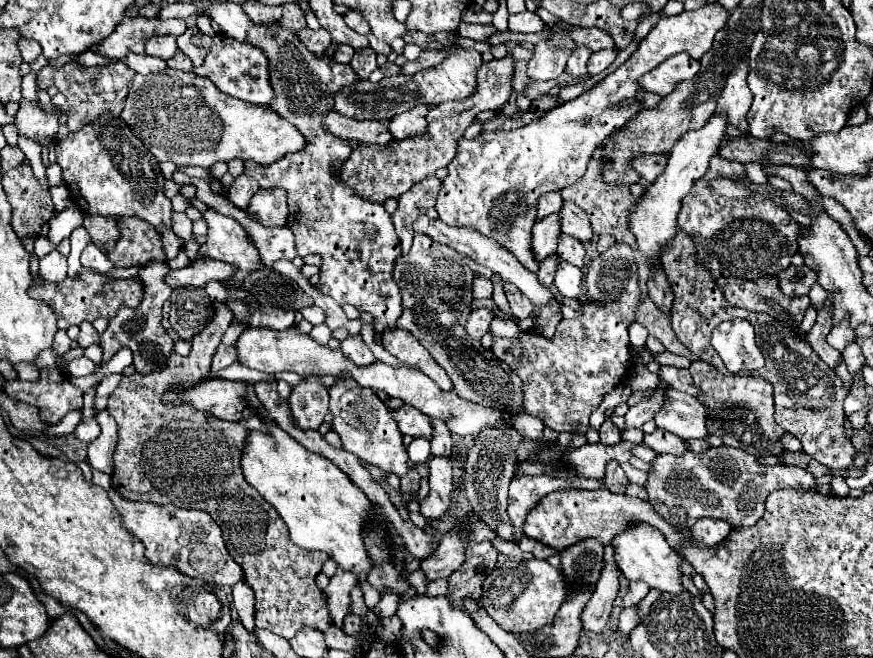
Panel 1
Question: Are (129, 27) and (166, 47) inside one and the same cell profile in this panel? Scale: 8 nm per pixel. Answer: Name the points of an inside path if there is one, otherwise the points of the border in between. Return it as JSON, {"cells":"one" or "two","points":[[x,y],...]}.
{"cells":"two","points":[[145,53],[146,42],[151,37],[170,35],[174,36],[174,38],[177,39]]}

